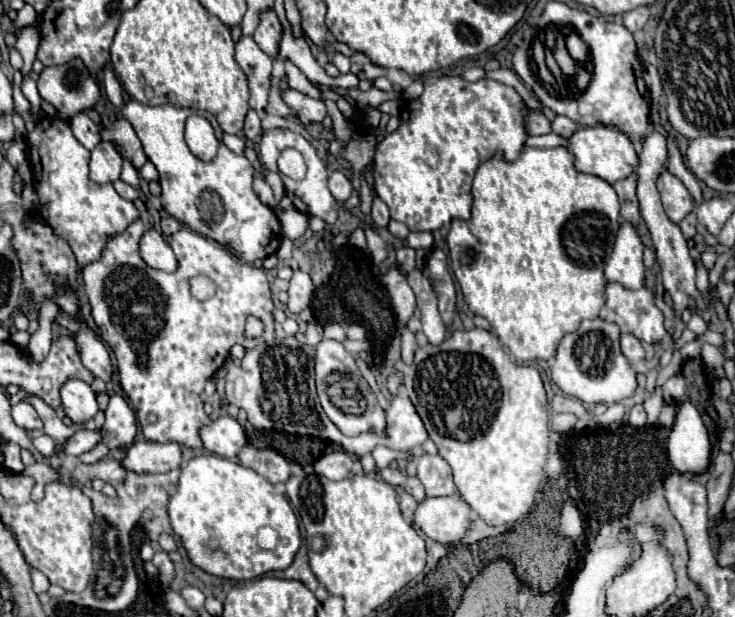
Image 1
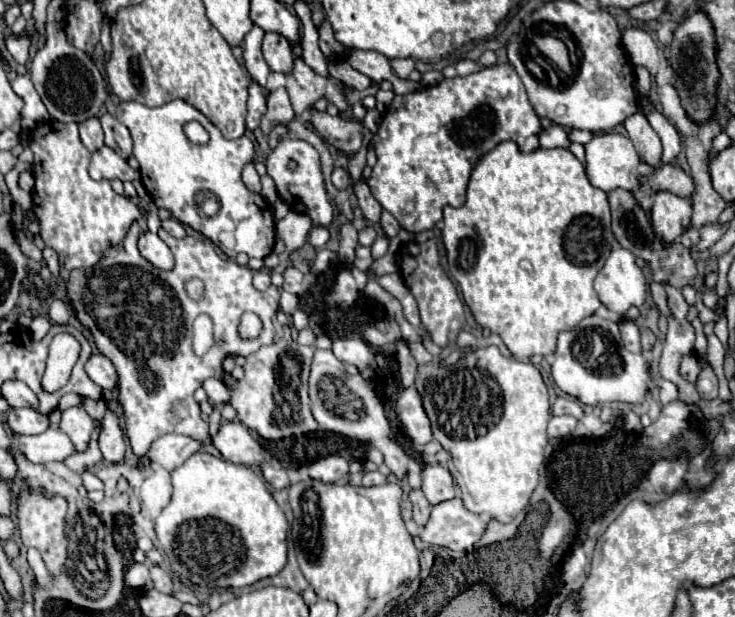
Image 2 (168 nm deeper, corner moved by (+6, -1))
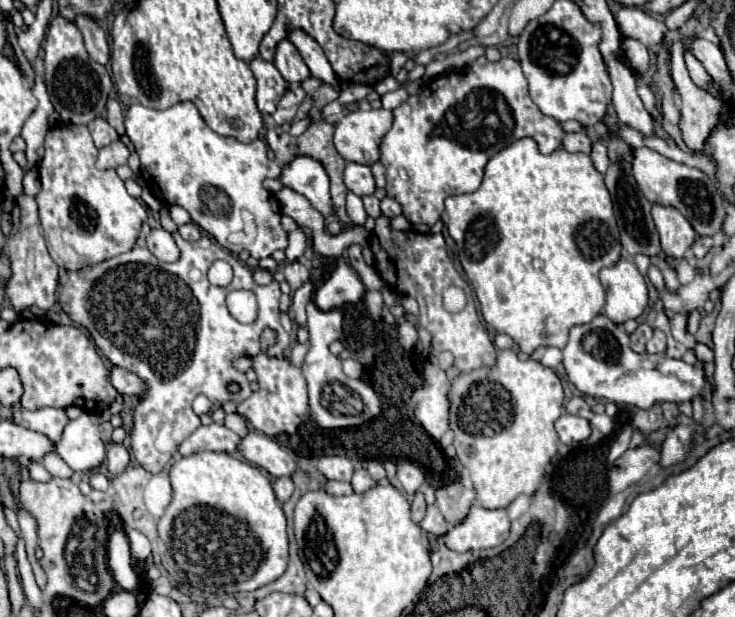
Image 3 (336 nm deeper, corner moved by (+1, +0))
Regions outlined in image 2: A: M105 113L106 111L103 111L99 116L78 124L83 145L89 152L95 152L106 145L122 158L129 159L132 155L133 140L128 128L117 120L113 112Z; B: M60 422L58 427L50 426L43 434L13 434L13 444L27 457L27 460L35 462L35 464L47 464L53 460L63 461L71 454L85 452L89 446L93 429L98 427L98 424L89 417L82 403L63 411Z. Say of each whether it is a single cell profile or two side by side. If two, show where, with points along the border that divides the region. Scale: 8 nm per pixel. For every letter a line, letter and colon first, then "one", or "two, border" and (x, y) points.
A: two, border (99, 116), (102, 130), (104, 144)
B: two, border (58, 426), (58, 429), (70, 440), (75, 452)

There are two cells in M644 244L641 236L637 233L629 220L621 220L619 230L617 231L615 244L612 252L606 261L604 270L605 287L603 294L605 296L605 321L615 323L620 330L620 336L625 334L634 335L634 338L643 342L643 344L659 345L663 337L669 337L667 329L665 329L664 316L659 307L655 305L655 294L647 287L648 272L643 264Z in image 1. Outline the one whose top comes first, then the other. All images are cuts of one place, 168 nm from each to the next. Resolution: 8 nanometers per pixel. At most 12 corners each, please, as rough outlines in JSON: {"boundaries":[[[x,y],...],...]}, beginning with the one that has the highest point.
{"boundaries":[[[621,220],[604,270],[608,282],[643,287],[644,244]],[[607,282],[605,321],[620,336],[659,345],[669,337],[655,294]]]}

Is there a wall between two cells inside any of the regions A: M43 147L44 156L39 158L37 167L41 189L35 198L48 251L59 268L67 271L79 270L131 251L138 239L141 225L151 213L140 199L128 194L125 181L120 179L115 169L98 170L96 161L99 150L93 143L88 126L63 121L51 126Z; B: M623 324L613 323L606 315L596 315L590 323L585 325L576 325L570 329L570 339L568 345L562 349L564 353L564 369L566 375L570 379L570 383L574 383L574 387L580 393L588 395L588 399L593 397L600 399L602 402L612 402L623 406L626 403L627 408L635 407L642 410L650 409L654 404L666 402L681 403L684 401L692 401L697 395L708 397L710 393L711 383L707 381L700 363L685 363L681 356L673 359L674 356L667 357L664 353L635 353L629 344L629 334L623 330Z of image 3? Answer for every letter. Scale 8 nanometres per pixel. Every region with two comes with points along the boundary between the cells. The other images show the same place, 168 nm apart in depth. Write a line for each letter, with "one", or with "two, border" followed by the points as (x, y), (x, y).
A: one
B: one

